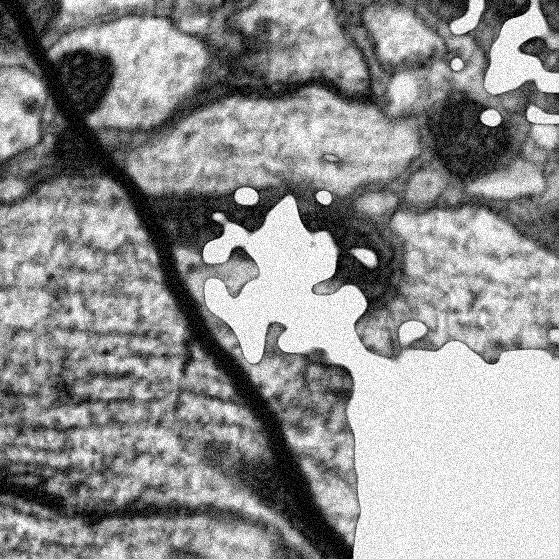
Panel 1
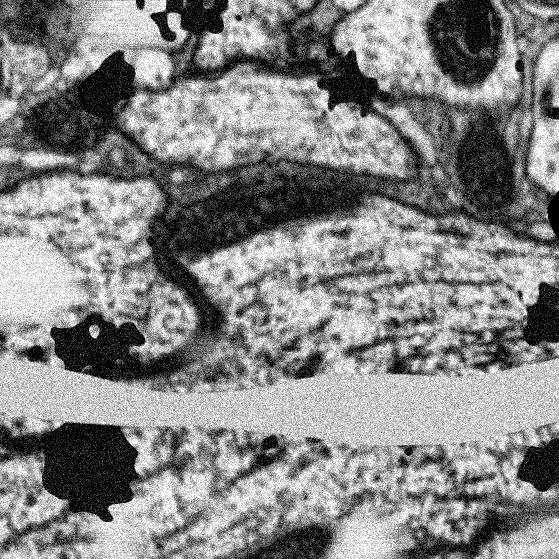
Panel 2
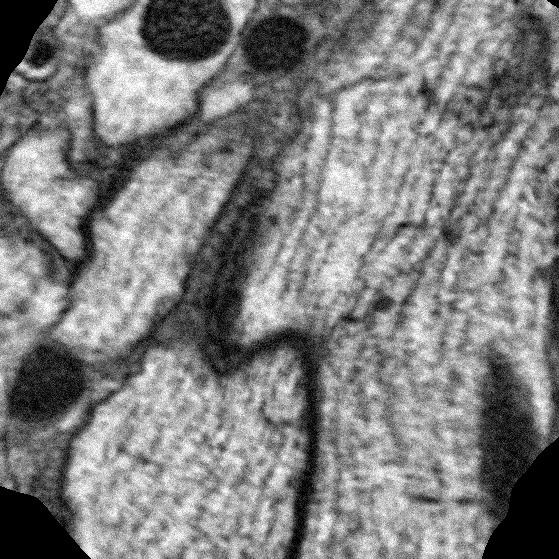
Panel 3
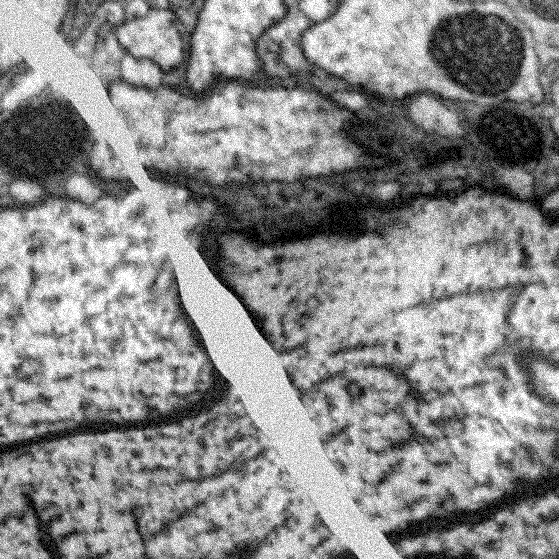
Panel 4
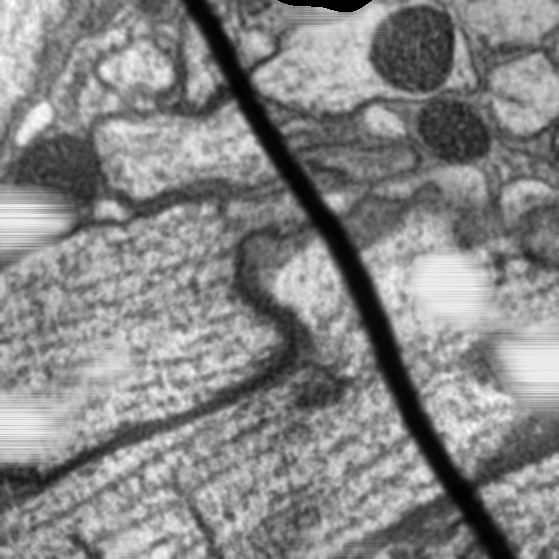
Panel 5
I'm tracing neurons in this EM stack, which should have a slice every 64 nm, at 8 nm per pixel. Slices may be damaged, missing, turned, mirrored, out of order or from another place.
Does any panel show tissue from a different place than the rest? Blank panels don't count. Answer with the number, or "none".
none

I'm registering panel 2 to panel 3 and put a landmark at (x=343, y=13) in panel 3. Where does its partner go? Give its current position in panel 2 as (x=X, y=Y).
(x=538, y=231)

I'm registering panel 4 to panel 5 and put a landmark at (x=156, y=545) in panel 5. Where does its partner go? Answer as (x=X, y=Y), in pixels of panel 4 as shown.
(x=97, y=532)

